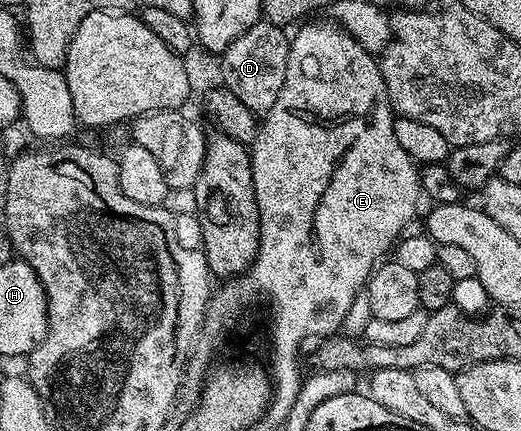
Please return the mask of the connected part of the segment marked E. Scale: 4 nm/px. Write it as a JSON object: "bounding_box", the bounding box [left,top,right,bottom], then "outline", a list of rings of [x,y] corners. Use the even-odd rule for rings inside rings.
{"bounding_box":[251,25,422,308],"outline":[[[302,25],[296,35],[292,35],[289,43],[289,55],[287,56],[287,76],[283,80],[283,88],[279,92],[279,100],[275,100],[275,108],[271,108],[269,114],[264,115],[263,121],[260,123],[257,138],[251,144],[251,161],[253,164],[253,187],[255,188],[255,200],[259,208],[259,248],[257,254],[253,258],[251,267],[251,278],[260,279],[265,287],[268,287],[269,293],[277,294],[279,300],[287,300],[287,294],[319,294],[319,296],[295,296],[297,300],[339,300],[339,308],[347,308],[347,304],[351,304],[349,300],[356,300],[360,294],[366,289],[371,271],[386,257],[385,254],[394,249],[395,243],[398,241],[399,235],[406,229],[405,225],[412,220],[417,214],[417,201],[422,201],[421,193],[421,176],[419,173],[418,163],[413,161],[411,156],[407,156],[407,152],[403,152],[403,147],[399,145],[399,140],[395,140],[395,128],[393,120],[395,111],[391,103],[389,103],[389,93],[387,92],[387,84],[381,75],[381,68],[378,59],[370,54],[368,50],[363,48],[363,44],[359,44],[354,38],[340,28],[329,26],[305,26]]]}

